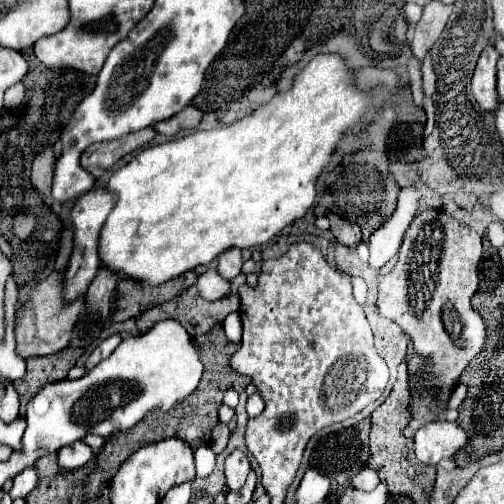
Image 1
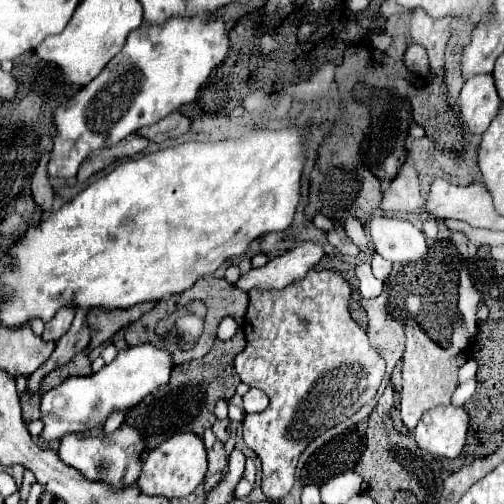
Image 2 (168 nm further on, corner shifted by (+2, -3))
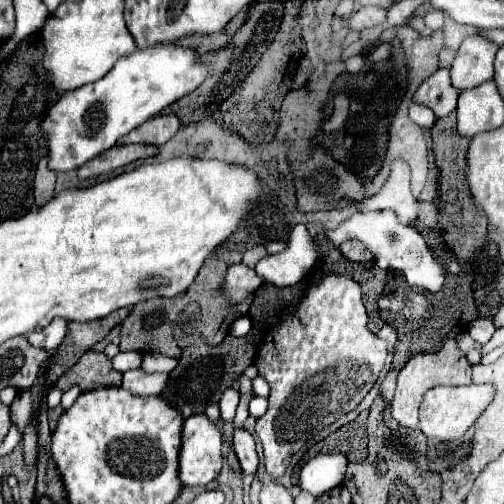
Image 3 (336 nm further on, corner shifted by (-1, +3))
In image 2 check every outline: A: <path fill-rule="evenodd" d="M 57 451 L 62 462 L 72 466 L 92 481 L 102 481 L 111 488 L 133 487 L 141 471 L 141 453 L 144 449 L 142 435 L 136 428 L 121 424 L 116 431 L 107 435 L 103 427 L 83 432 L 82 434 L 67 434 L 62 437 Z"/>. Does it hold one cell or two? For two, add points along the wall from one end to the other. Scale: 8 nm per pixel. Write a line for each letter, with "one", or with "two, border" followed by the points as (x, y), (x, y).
A: one

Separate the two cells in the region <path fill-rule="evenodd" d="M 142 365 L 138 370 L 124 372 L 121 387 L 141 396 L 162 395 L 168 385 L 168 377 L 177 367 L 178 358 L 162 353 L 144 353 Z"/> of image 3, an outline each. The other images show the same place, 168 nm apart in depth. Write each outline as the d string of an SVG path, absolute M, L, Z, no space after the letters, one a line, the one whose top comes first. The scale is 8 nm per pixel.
M144 353L140 369L145 372L170 372L177 367L178 358L172 358L162 353Z
M143 369L124 372L121 387L141 396L162 395L170 372L145 372Z

